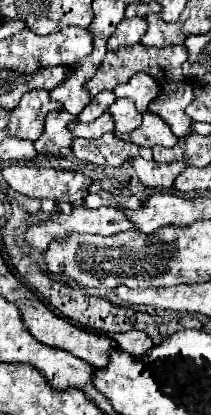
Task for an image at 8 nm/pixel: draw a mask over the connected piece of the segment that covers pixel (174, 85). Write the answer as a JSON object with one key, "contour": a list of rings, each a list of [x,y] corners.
{"contour":[[[143,44],[123,46],[123,48],[117,48],[115,52],[107,52],[105,58],[107,60],[99,66],[97,74],[85,84],[85,88],[91,92],[91,96],[97,96],[105,88],[113,90],[115,86],[127,82],[133,74],[145,72],[145,74],[153,76],[159,82],[159,86],[161,86],[161,94],[151,102],[149,112],[161,116],[169,124],[169,128],[173,130],[175,136],[185,136],[187,132],[191,132],[191,128],[189,128],[191,126],[191,118],[185,114],[185,108],[193,100],[193,90],[191,90],[187,78],[181,72],[181,64],[187,60],[187,50],[185,50],[183,44],[163,48],[147,47],[143,46]]]}

